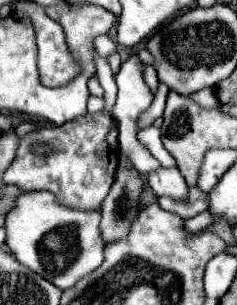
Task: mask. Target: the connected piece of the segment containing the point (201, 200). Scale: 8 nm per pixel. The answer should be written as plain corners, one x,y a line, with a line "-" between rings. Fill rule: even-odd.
189,188
189,194
185,198
185,202
173,202
171,198
159,198
159,206
163,210
169,210
169,212
175,212
179,214
181,218
193,218
197,216
199,212
207,210
207,194
203,194
201,190
197,188

